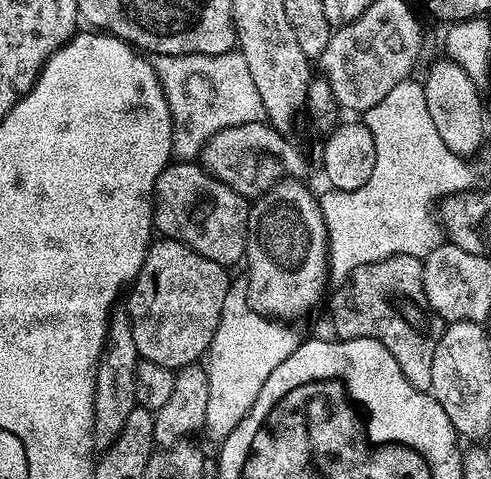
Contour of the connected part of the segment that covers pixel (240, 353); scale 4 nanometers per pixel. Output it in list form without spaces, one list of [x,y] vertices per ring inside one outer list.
[[[233,279],[229,283],[226,302],[222,306],[222,321],[226,322],[226,330],[212,339],[206,353],[210,398],[206,398],[203,431],[208,432],[209,438],[216,440],[215,442],[222,442],[227,436],[234,434],[238,422],[242,422],[242,418],[250,414],[262,386],[266,386],[266,378],[270,378],[270,374],[274,374],[274,370],[278,370],[278,366],[282,366],[282,362],[286,362],[286,358],[290,358],[290,354],[294,354],[294,350],[302,343],[302,336],[292,329],[295,327],[291,323],[264,316],[252,307],[248,298],[248,286],[243,279]]]

